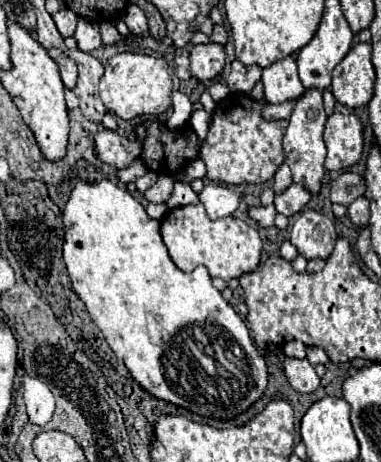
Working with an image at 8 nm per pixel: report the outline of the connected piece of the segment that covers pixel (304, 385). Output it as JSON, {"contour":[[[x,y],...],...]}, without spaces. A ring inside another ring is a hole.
{"contour":[[[284,359],[284,375],[292,389],[300,393],[312,393],[320,387],[320,377],[316,375],[314,367],[306,359]]]}

